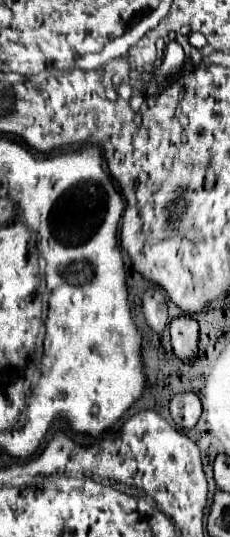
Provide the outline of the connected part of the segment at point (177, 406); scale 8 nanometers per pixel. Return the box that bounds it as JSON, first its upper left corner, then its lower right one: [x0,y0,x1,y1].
[169,393,201,429]

